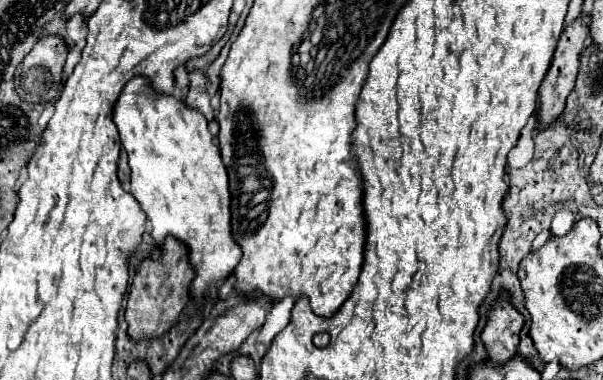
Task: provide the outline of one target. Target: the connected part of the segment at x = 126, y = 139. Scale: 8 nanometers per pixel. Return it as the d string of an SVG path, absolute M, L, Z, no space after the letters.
M133 77L113 107L113 121L129 157L129 193L145 211L151 237L157 245L167 235L173 235L189 247L191 265L195 267L191 295L197 305L203 305L207 293L217 297L217 287L233 273L241 259L241 249L231 235L227 169L221 161L219 147L211 139L207 119L185 101L155 93L149 87L149 79Z

